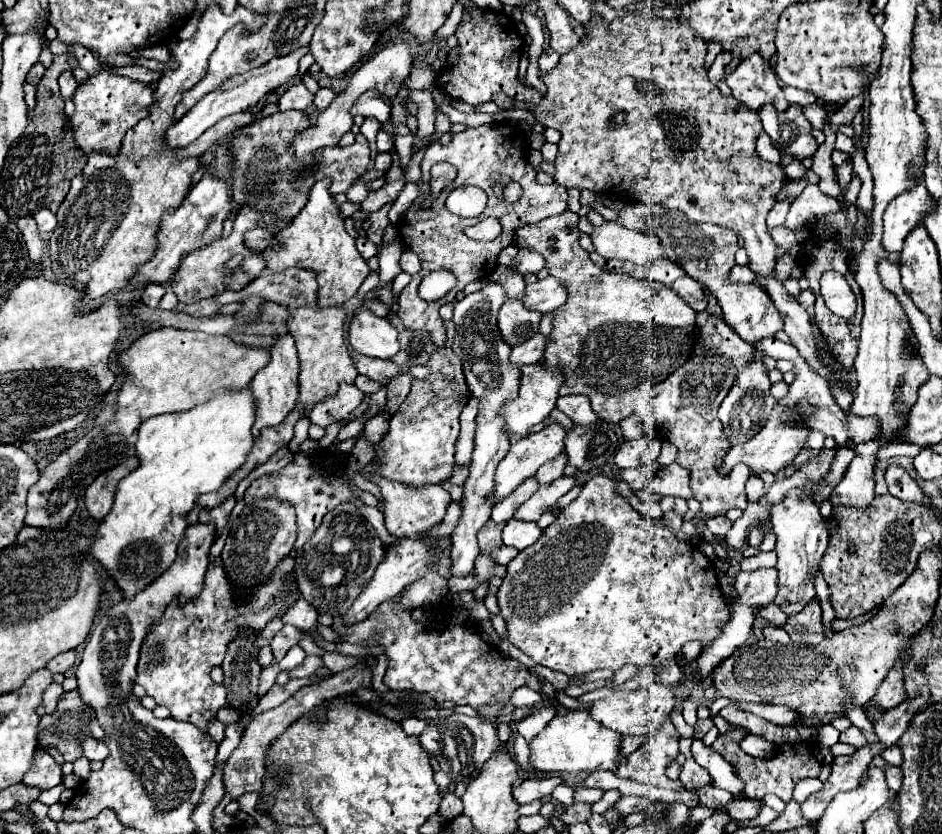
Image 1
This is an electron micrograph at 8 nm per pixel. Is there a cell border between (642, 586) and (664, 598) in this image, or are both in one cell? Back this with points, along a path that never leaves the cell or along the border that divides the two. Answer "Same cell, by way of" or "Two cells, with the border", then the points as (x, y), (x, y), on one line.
Same cell, by way of (643, 592)

